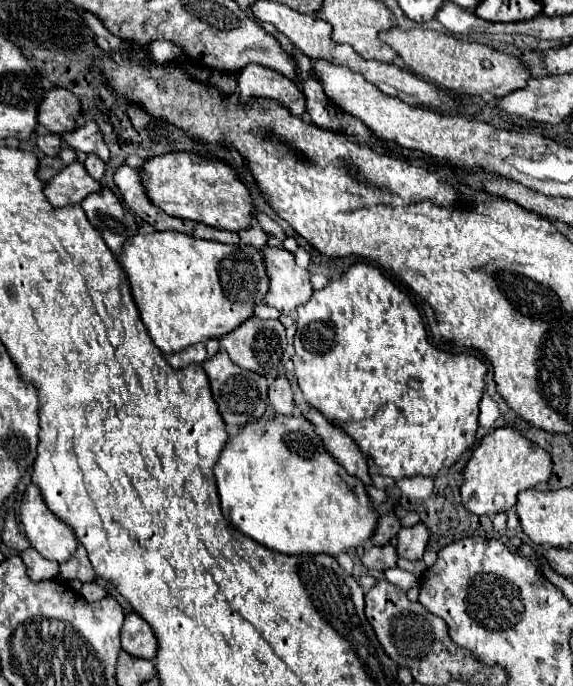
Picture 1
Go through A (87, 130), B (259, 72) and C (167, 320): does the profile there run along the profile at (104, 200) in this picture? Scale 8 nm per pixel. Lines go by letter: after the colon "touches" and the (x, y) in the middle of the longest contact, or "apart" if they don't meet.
A: apart
B: apart
C: touches (123, 243)

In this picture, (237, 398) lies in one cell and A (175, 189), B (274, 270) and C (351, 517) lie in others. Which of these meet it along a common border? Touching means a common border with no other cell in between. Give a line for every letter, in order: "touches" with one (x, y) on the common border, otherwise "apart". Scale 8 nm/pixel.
A: apart
B: apart
C: touches (251, 421)

